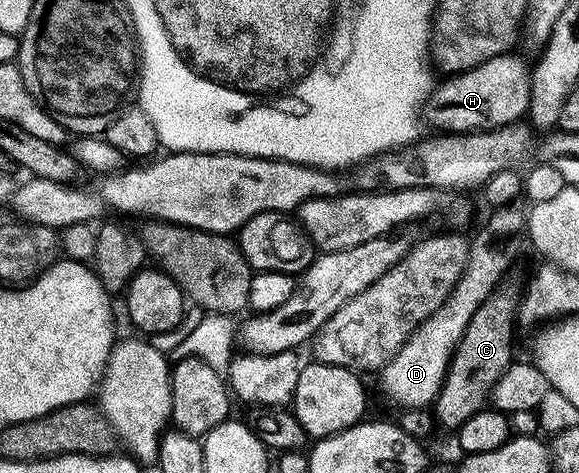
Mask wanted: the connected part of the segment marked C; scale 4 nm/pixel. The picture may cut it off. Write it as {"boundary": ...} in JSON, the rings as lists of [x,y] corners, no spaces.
{"boundary":[[[505,289],[494,290],[493,295],[477,309],[453,354],[453,361],[445,374],[445,383],[441,385],[435,403],[436,421],[442,427],[460,428],[467,420],[471,420],[471,416],[475,416],[475,412],[486,409],[493,397],[493,389],[515,361],[513,321],[516,323],[519,318],[521,294]]]}

